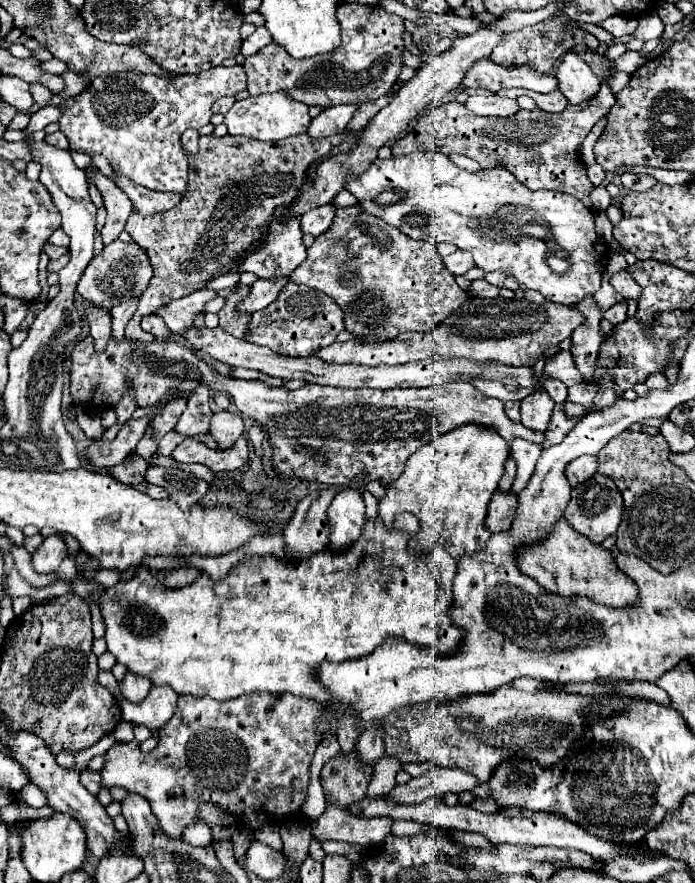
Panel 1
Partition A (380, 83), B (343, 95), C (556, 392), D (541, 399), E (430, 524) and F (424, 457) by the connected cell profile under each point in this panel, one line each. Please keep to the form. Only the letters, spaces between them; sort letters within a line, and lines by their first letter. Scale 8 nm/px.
A B
C
D
E F

